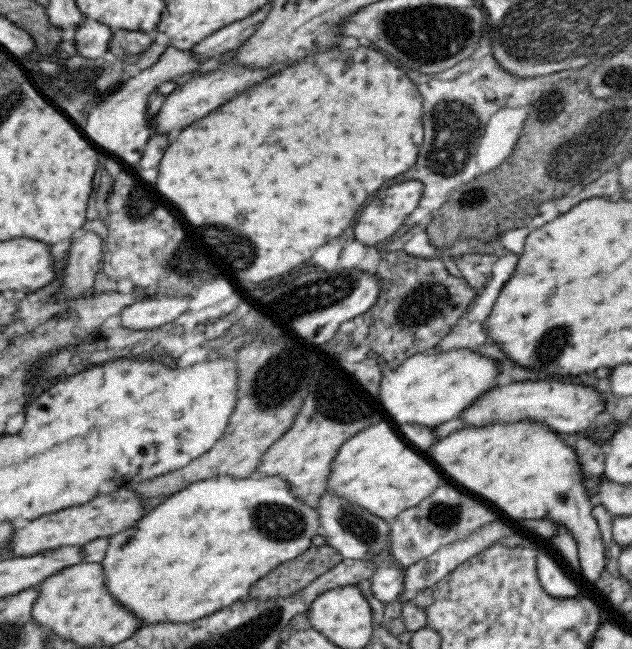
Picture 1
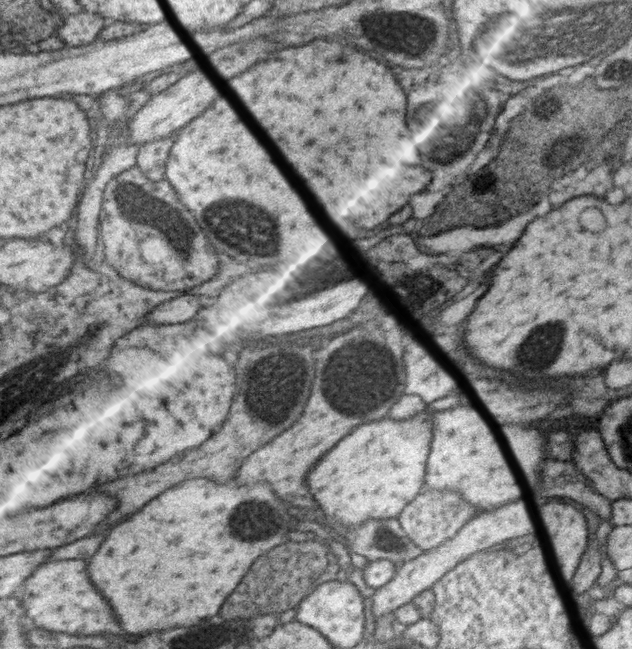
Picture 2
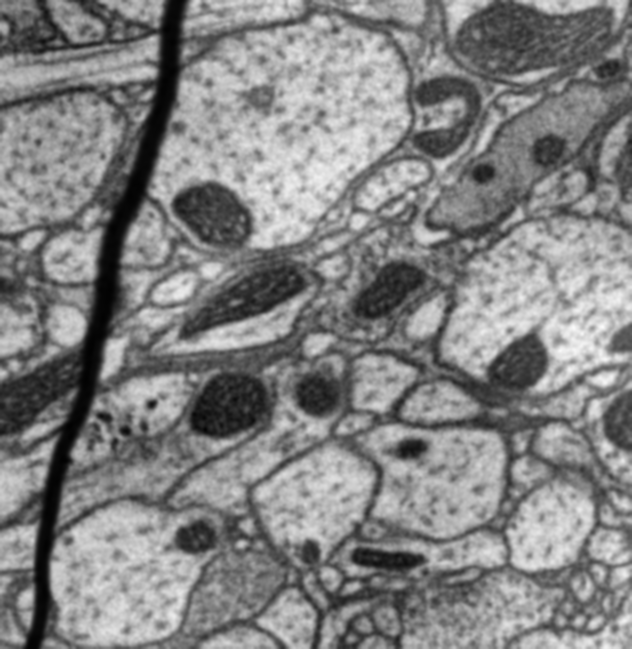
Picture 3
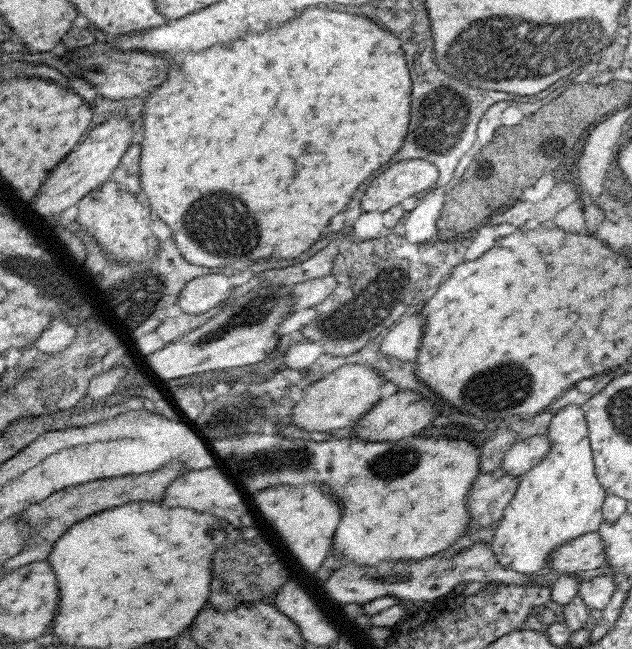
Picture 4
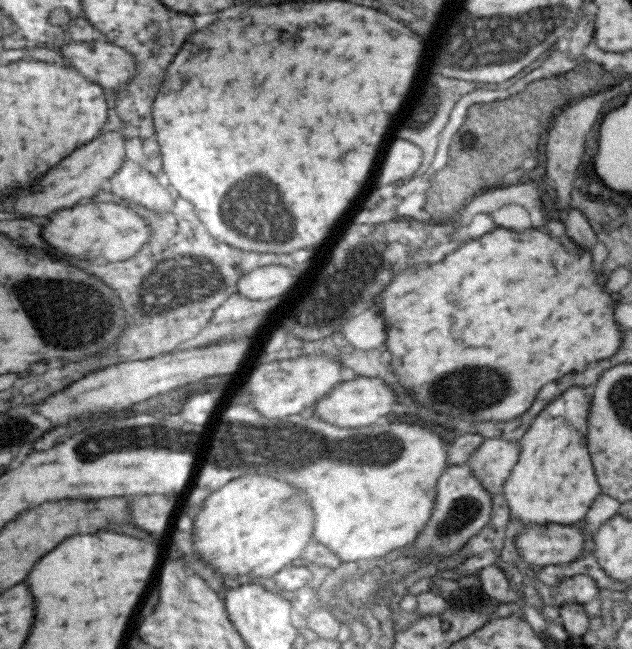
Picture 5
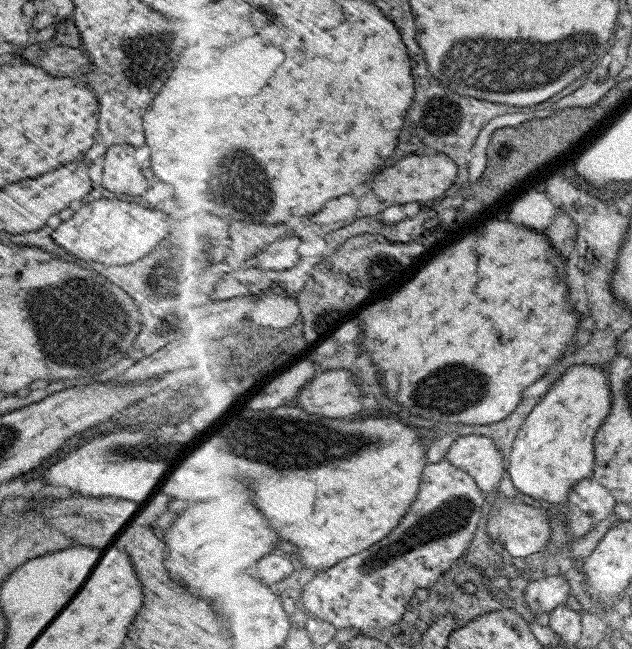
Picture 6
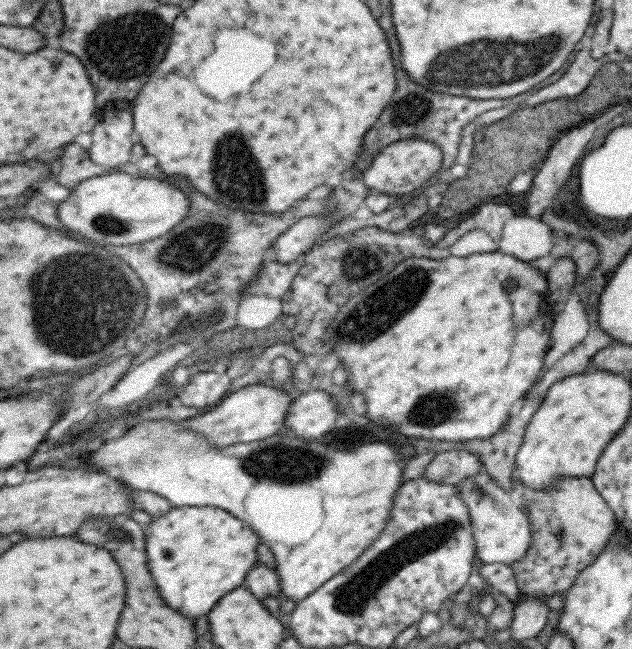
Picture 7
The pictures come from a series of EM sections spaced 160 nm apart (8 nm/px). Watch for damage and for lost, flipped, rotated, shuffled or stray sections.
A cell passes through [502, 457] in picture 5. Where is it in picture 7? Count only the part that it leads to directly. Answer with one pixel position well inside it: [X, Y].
[449, 467]

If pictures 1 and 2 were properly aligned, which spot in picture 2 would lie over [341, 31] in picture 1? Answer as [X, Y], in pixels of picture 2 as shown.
[328, 38]

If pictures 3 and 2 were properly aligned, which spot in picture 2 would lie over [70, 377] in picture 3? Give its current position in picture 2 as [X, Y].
[47, 372]

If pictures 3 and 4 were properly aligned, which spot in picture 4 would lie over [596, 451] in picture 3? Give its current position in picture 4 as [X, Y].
[596, 456]

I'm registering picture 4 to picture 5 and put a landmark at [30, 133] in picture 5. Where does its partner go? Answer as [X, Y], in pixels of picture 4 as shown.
[6, 143]

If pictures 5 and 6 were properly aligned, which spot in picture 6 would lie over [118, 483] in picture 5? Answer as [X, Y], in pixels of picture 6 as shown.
[114, 493]

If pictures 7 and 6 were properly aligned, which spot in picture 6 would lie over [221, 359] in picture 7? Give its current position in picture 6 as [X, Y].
[230, 364]

